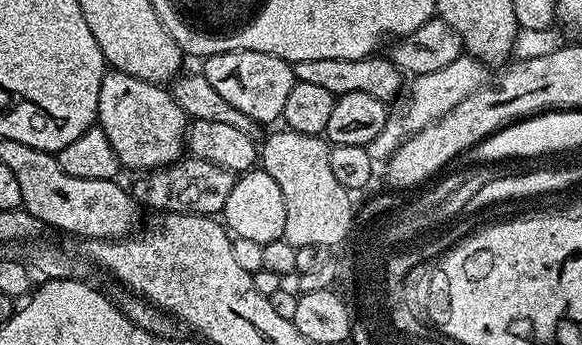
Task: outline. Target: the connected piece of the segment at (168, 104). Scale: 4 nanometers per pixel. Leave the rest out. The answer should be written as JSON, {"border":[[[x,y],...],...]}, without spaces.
{"border":[[[116,70],[106,71],[103,86],[99,86],[96,123],[103,130],[103,134],[107,134],[111,150],[115,150],[121,167],[125,170],[148,170],[160,168],[162,164],[174,164],[175,161],[182,159],[187,148],[187,115],[173,97],[172,91],[159,84],[131,78],[131,74],[123,74]]]}

